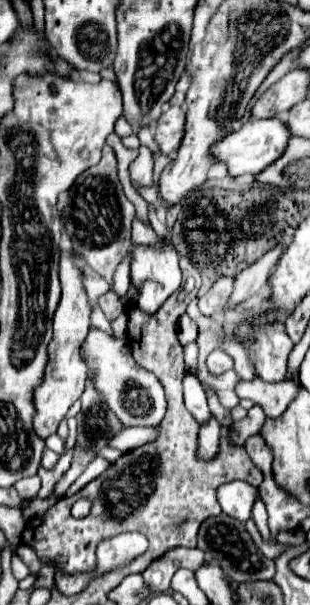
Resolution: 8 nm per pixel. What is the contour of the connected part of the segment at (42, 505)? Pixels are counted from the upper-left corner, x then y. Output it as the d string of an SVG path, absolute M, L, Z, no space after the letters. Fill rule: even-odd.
M53 496L47 499L35 498L31 501L29 506L23 510L22 514L26 520L33 517L43 516L44 513L56 504L62 497L63 496Z

